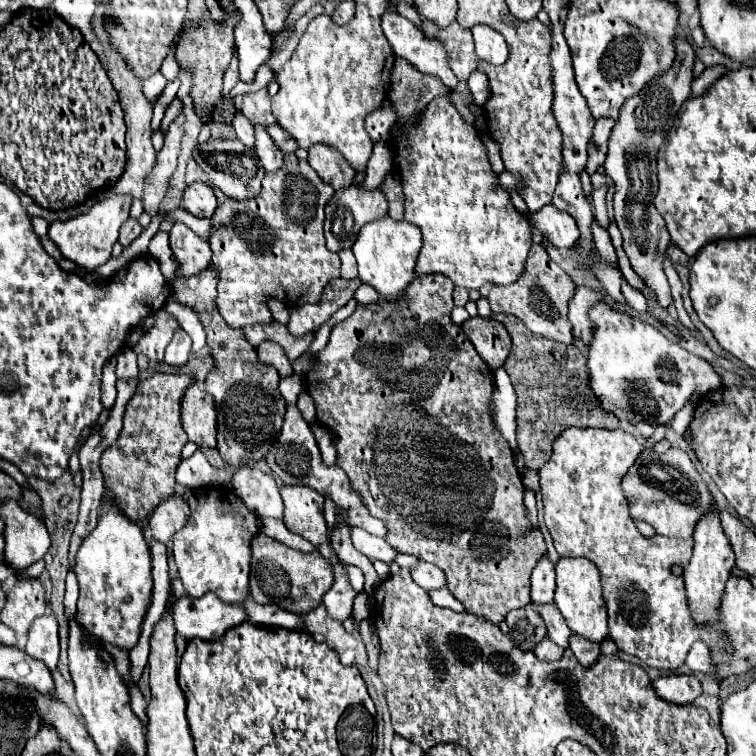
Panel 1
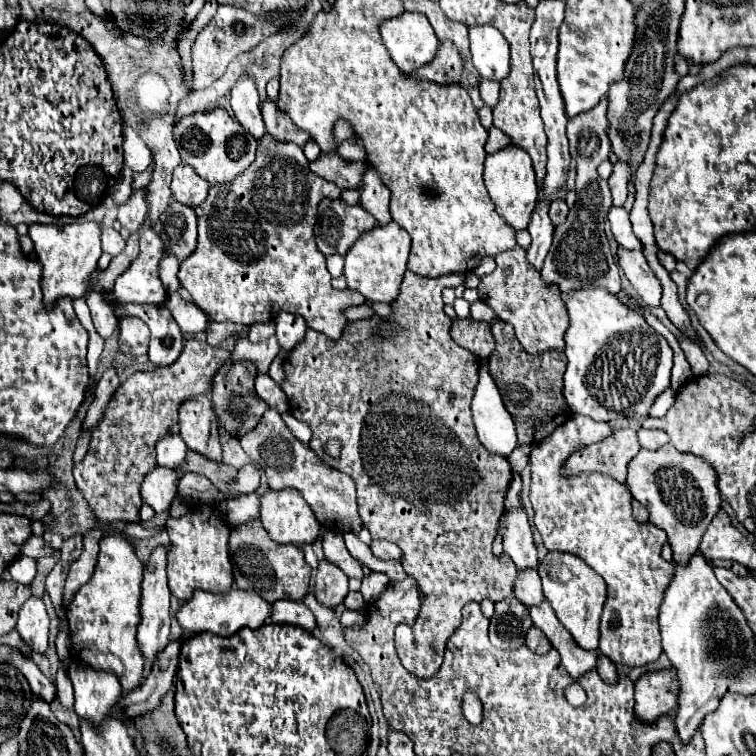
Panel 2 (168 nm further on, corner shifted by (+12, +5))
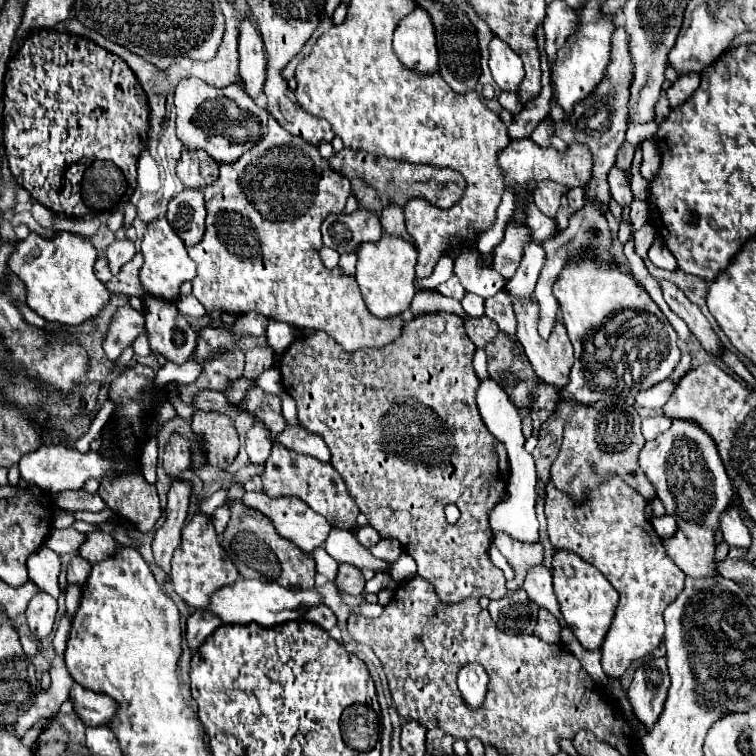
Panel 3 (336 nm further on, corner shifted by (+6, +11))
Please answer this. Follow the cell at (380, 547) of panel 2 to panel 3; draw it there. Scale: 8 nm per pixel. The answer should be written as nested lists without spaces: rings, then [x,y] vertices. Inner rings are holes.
[[[364,525],[364,527],[358,527],[358,529],[356,529],[356,539],[358,539],[364,547],[370,547],[370,545],[378,543],[380,535],[378,535],[378,531],[376,531],[374,527]]]

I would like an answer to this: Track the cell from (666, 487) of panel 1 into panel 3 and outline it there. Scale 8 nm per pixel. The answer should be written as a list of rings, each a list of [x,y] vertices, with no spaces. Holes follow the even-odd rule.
[[[672,421],[672,427],[656,439],[646,441],[640,453],[640,467],[664,501],[666,513],[678,521],[678,533],[664,539],[666,553],[688,577],[718,575],[714,557],[714,533],[722,511],[728,507],[734,489],[726,475],[718,447],[708,433],[702,433],[694,421]]]

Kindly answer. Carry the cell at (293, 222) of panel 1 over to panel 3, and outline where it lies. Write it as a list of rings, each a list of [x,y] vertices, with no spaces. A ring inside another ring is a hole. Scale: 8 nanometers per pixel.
[[[270,117],[268,135],[232,165],[220,165],[218,181],[204,189],[208,209],[206,233],[198,245],[188,247],[188,255],[198,265],[198,275],[192,281],[194,297],[206,311],[220,309],[234,315],[258,311],[296,329],[326,331],[346,351],[388,345],[402,333],[402,317],[374,317],[366,309],[354,275],[344,275],[339,267],[326,269],[318,255],[322,249],[320,225],[330,213],[344,211],[348,195],[350,181],[336,169],[330,169],[330,163],[320,157],[314,145],[290,135]]]

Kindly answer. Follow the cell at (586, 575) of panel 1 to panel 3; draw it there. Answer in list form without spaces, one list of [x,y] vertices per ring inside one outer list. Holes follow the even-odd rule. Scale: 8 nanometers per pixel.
[[[558,551],[554,555],[552,577],[554,577],[554,595],[560,603],[562,617],[566,619],[570,631],[586,649],[600,649],[618,605],[618,591],[594,565],[586,563],[584,559],[568,551]]]

